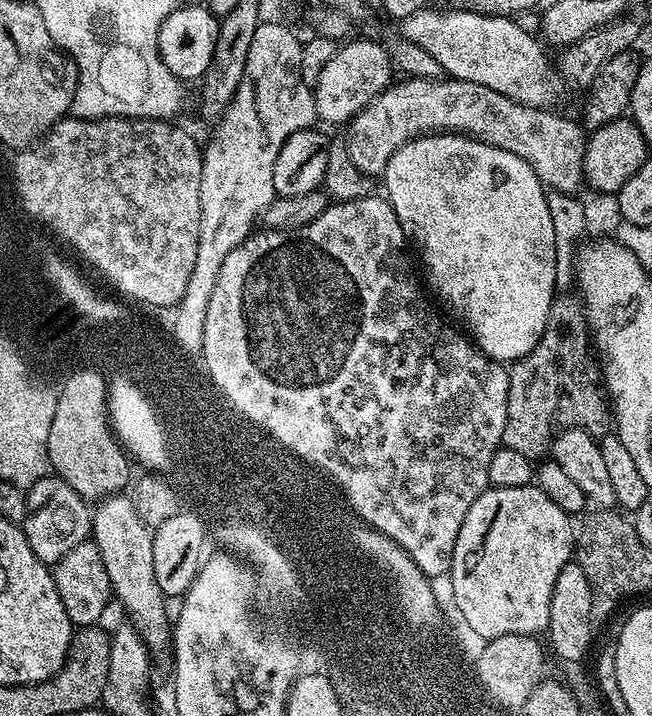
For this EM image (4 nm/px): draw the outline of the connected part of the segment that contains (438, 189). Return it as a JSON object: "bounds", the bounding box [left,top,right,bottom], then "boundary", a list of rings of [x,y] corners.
{"bounds":[382,134,557,362],"boundary":[[[433,134],[433,135],[430,135],[430,136],[420,136],[420,137],[418,137],[418,138],[417,138],[417,140],[409,140],[409,141],[408,141],[408,143],[406,143],[406,144],[404,144],[404,145],[403,145],[403,146],[402,146],[402,147],[401,147],[401,148],[400,148],[400,149],[398,149],[398,151],[397,151],[397,152],[395,152],[395,153],[394,153],[394,154],[393,154],[393,156],[391,156],[391,157],[390,157],[390,158],[389,158],[389,160],[388,160],[388,165],[387,165],[387,166],[386,166],[386,170],[385,170],[385,171],[384,171],[384,173],[383,173],[383,174],[382,174],[382,181],[383,181],[383,180],[384,180],[384,188],[385,188],[385,190],[384,190],[384,189],[383,189],[383,191],[384,191],[384,192],[385,192],[385,193],[386,193],[386,198],[387,198],[387,200],[388,200],[388,201],[389,201],[389,202],[390,202],[390,206],[391,206],[391,207],[392,207],[392,209],[393,209],[393,210],[394,210],[394,214],[398,214],[398,222],[399,222],[399,223],[400,223],[400,225],[401,225],[401,226],[402,226],[402,230],[403,230],[403,231],[404,231],[404,234],[405,234],[405,237],[407,237],[407,239],[408,239],[408,240],[409,240],[409,241],[411,241],[411,243],[412,243],[412,244],[413,244],[413,245],[414,245],[414,248],[415,248],[415,251],[416,251],[416,248],[417,248],[417,250],[418,250],[418,251],[420,251],[420,260],[421,260],[421,262],[422,262],[422,263],[424,263],[424,268],[425,268],[425,270],[426,270],[426,271],[428,271],[428,280],[429,280],[429,281],[428,281],[428,280],[427,280],[427,283],[428,283],[428,284],[429,284],[429,285],[430,285],[430,288],[431,288],[431,284],[430,284],[430,283],[432,283],[432,288],[433,288],[433,290],[434,290],[434,291],[436,291],[436,292],[437,292],[437,294],[438,294],[438,295],[440,295],[440,296],[441,296],[441,298],[442,298],[442,299],[444,299],[444,300],[445,300],[445,302],[446,302],[446,303],[448,303],[448,304],[449,304],[449,306],[450,306],[450,307],[452,307],[452,308],[453,308],[453,310],[454,310],[454,311],[456,311],[456,312],[457,312],[457,314],[458,314],[458,315],[460,315],[460,320],[461,320],[461,322],[462,322],[462,323],[464,323],[464,324],[465,324],[465,326],[464,326],[464,325],[463,325],[463,327],[464,327],[464,328],[465,328],[465,329],[466,329],[466,332],[467,332],[467,335],[468,335],[468,336],[469,336],[469,337],[471,337],[471,339],[472,339],[472,340],[473,340],[473,341],[474,341],[474,343],[475,343],[475,345],[476,345],[476,347],[477,347],[477,348],[479,348],[479,349],[480,349],[480,351],[482,351],[482,352],[484,352],[484,353],[486,353],[486,355],[487,355],[487,356],[489,356],[489,358],[491,358],[491,360],[498,360],[498,361],[501,361],[501,362],[515,362],[515,361],[518,361],[518,360],[520,360],[520,359],[522,359],[522,358],[523,358],[523,357],[524,357],[524,356],[525,356],[525,355],[526,355],[526,354],[530,354],[530,350],[534,350],[534,346],[535,346],[535,345],[536,345],[536,343],[537,343],[537,342],[538,342],[538,338],[542,338],[542,330],[543,330],[543,329],[544,329],[544,327],[545,327],[545,326],[546,326],[546,318],[547,318],[547,317],[548,317],[548,315],[549,315],[549,314],[550,314],[550,306],[551,306],[551,305],[552,305],[552,301],[553,301],[553,299],[554,299],[554,293],[555,293],[555,292],[556,292],[556,291],[557,291],[557,287],[556,287],[556,276],[555,276],[555,240],[554,240],[554,227],[553,227],[553,219],[551,219],[551,218],[550,218],[550,209],[549,209],[549,207],[548,207],[548,206],[547,206],[547,196],[548,196],[548,192],[547,192],[547,191],[546,191],[546,189],[545,189],[545,187],[544,187],[544,184],[543,184],[543,182],[541,182],[541,180],[540,180],[540,179],[539,179],[539,178],[538,178],[538,174],[534,174],[534,170],[533,170],[533,169],[532,169],[532,168],[531,168],[531,167],[530,167],[530,166],[526,166],[526,162],[522,162],[522,158],[518,158],[518,157],[517,157],[517,156],[515,156],[515,155],[514,155],[514,154],[510,154],[510,153],[509,153],[509,152],[507,152],[507,151],[506,151],[506,150],[502,150],[502,149],[501,149],[501,148],[495,148],[495,147],[494,147],[494,146],[490,146],[490,145],[489,145],[489,144],[483,144],[483,142],[482,142],[482,141],[481,141],[481,140],[474,140],[474,139],[472,139],[472,137],[471,137],[471,136],[461,136],[461,135],[459,135],[459,134]]]}

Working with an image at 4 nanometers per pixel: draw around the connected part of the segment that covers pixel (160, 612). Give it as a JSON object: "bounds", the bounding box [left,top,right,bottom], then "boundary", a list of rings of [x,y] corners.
{"bounds":[91,494,174,653],"boundary":[[[117,494],[99,501],[92,512],[91,539],[102,554],[106,574],[112,583],[115,599],[120,602],[136,633],[146,642],[149,653],[164,652],[173,647],[174,624],[166,614],[164,591],[154,578],[153,529],[142,522],[131,495]]]}

